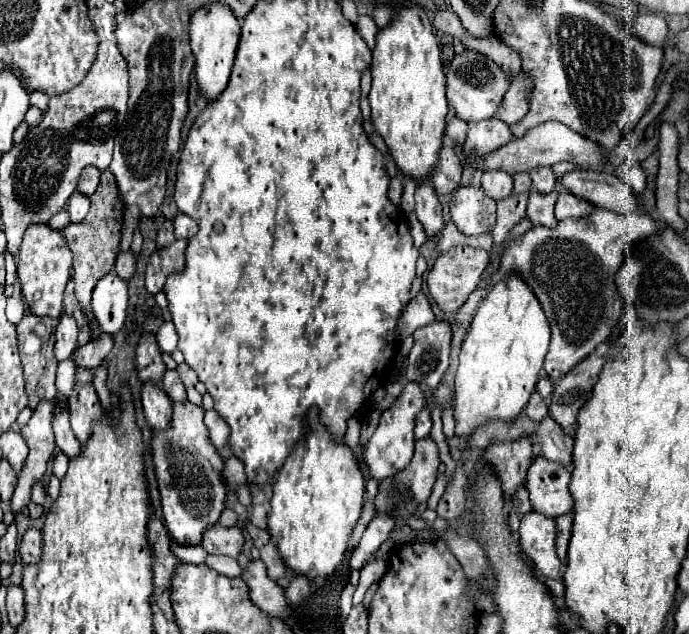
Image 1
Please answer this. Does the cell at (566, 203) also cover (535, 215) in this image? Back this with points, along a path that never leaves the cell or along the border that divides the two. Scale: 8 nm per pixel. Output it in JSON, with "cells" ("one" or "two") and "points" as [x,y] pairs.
{"cells":"two","points":[[558,221],[557,217],[555,216],[554,209],[557,198],[563,190]]}

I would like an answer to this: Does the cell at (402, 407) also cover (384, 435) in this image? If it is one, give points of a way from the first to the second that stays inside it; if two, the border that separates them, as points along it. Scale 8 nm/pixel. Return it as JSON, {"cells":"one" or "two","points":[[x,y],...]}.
{"cells":"one","points":[[388,432]]}

